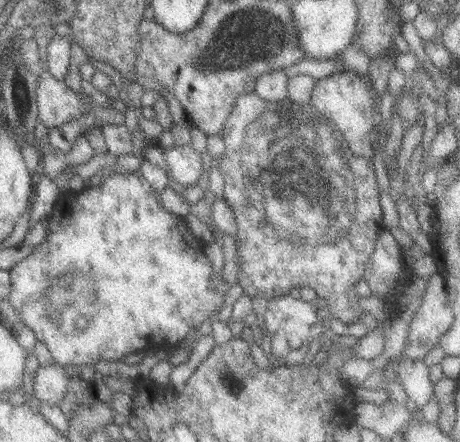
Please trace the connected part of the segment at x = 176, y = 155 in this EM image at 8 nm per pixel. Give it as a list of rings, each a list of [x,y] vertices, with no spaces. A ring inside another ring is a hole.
[[[190,143],[162,149],[163,159],[167,165],[167,175],[181,188],[195,186],[204,173],[201,167],[200,155]]]

